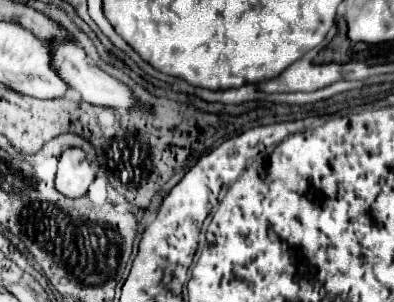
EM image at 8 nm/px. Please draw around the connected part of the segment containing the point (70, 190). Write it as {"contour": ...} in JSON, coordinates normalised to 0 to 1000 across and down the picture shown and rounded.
{"contour":[[[173,490],[152,517],[142,623],[173,656],[203,656],[239,596],[234,543],[208,490]]]}

